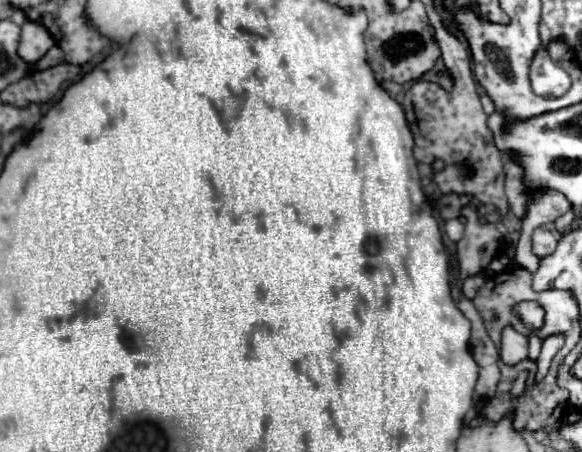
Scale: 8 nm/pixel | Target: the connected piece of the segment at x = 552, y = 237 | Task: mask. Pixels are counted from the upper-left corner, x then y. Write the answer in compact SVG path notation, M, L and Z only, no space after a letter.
M550 222L537 228L537 230L533 232L533 252L535 252L539 258L549 256L557 247L561 236L556 230L552 230L553 227L554 223Z

